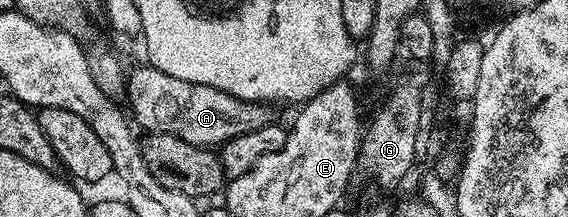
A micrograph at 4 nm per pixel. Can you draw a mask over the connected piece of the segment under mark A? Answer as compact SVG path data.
M149 66L131 71L126 76L125 92L126 100L130 103L129 115L143 133L172 134L201 148L213 149L240 134L248 134L248 130L273 124L276 120L266 104L252 104L249 100L241 100L212 86L184 82L184 78L172 78L172 74L164 74Z

